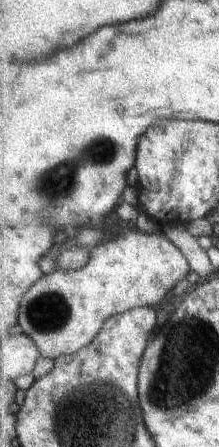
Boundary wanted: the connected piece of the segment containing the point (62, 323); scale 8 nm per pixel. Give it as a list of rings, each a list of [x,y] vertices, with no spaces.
[[[125,229],[115,239],[97,244],[89,265],[47,273],[32,286],[21,305],[19,330],[34,338],[44,357],[56,360],[77,354],[97,338],[112,316],[139,307],[159,308],[170,300],[173,288],[189,270],[189,259],[164,232],[145,234]]]

